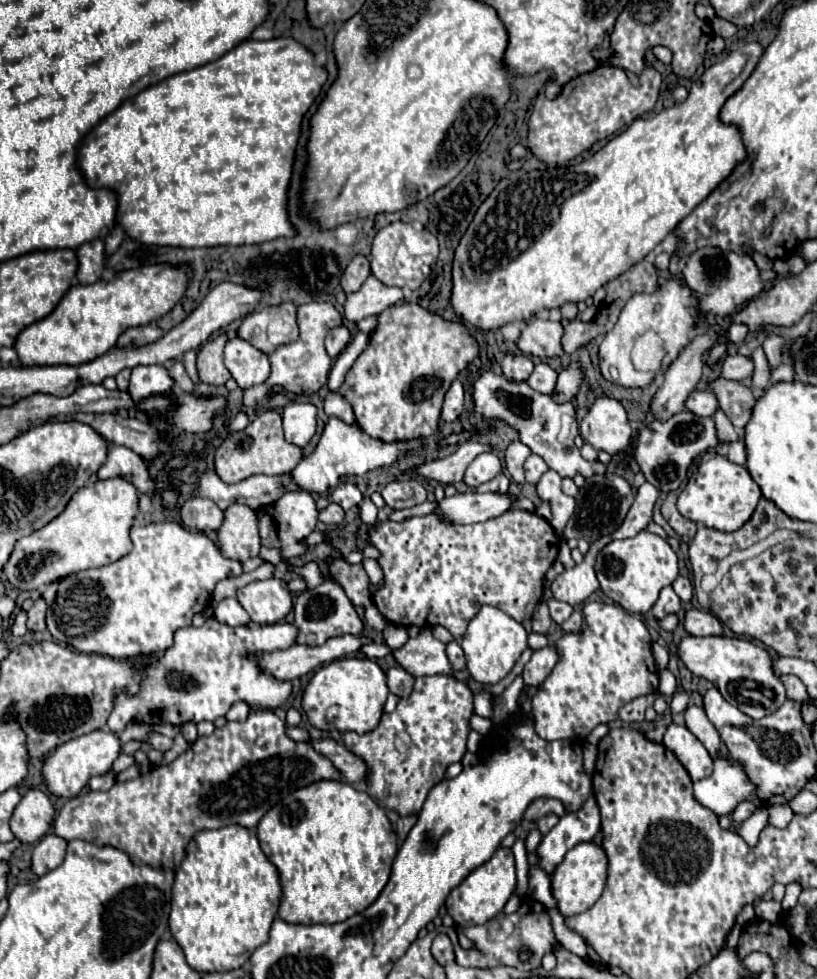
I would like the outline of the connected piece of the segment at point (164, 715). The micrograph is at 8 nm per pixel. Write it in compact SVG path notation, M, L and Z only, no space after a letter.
M214 616L200 628L180 628L174 634L174 646L142 668L140 690L136 694L120 692L116 696L108 728L112 732L122 732L130 722L144 722L150 726L182 726L186 722L198 724L202 720L214 722L216 718L226 716L230 706L236 702L246 702L256 710L276 710L286 704L292 692L292 682L278 680L262 670L254 656L260 652L286 650L296 642L296 636L298 628L292 622L232 628L228 624L220 624Z

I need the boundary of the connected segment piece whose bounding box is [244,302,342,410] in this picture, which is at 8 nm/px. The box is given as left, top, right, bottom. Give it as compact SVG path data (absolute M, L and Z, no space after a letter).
M308 302L298 306L298 326L300 326L300 340L280 346L274 354L270 354L272 362L272 374L262 386L252 386L244 392L244 406L250 410L256 410L256 406L264 406L270 398L268 392L272 388L284 388L290 394L302 396L302 394L312 394L320 390L326 380L328 372L332 368L332 358L326 354L324 348L324 338L330 328L336 324L342 324L340 312L330 304L330 302Z

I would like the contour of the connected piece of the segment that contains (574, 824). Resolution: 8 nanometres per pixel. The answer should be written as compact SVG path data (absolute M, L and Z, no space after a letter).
M588 798L580 810L564 814L558 824L542 838L540 846L536 848L540 868L548 874L554 874L556 866L564 860L570 848L580 842L594 840L598 832L598 804L594 798Z

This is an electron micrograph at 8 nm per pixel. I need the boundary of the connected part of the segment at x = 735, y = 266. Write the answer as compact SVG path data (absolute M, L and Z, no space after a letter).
M704 246L690 254L686 266L682 268L682 282L694 292L698 300L698 310L704 314L714 314L724 318L732 314L738 306L746 304L752 296L758 296L764 290L764 282L758 276L754 260L746 254L722 252L720 248Z

